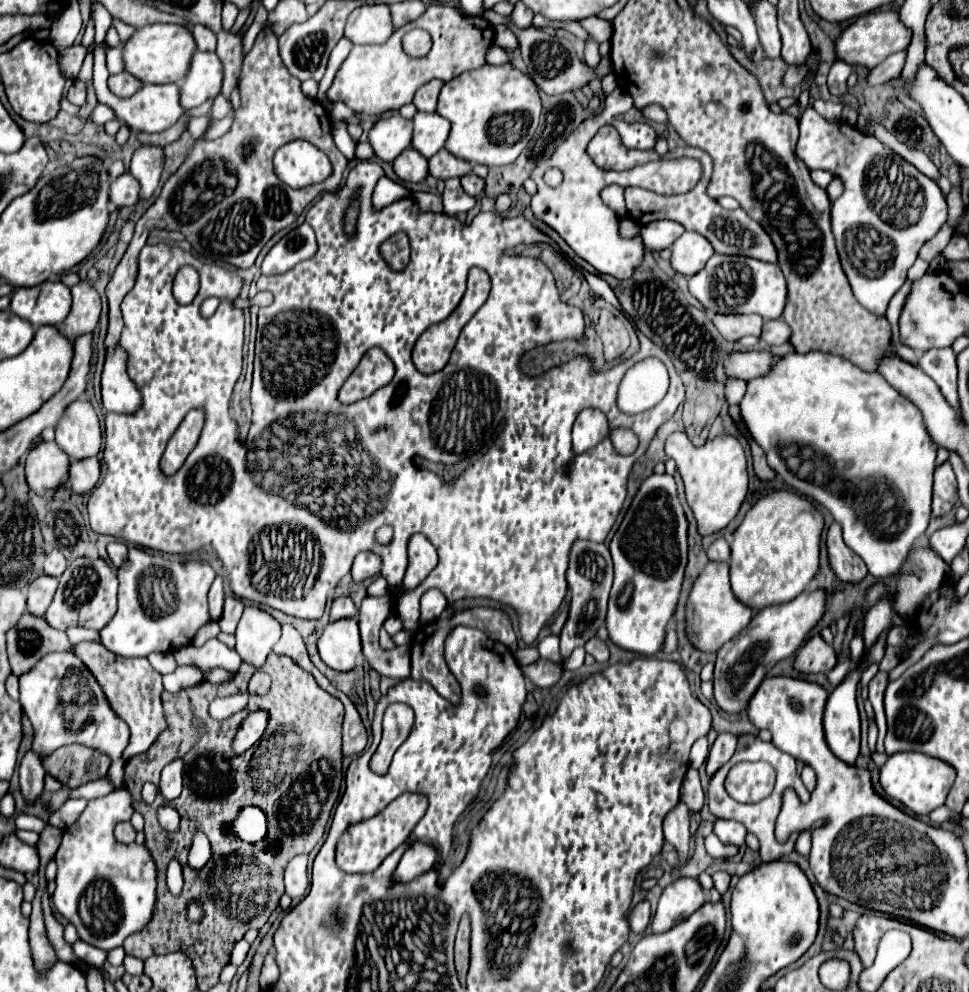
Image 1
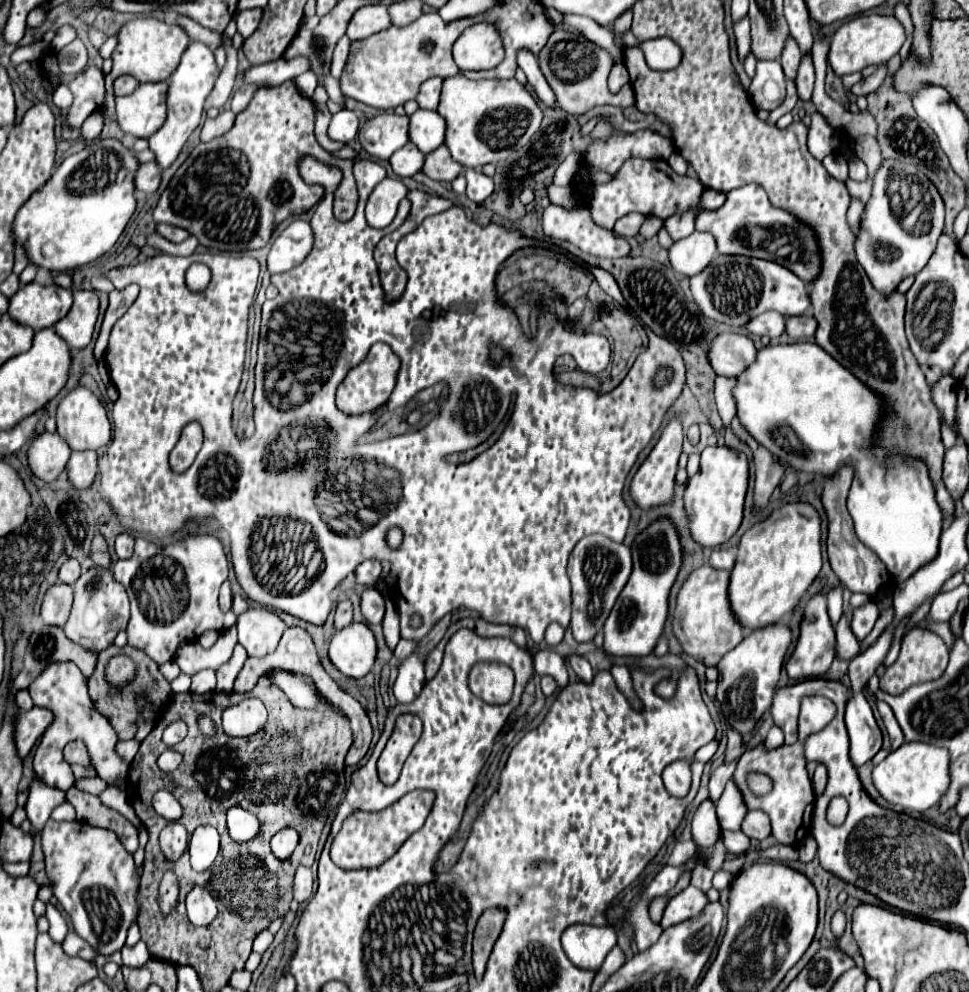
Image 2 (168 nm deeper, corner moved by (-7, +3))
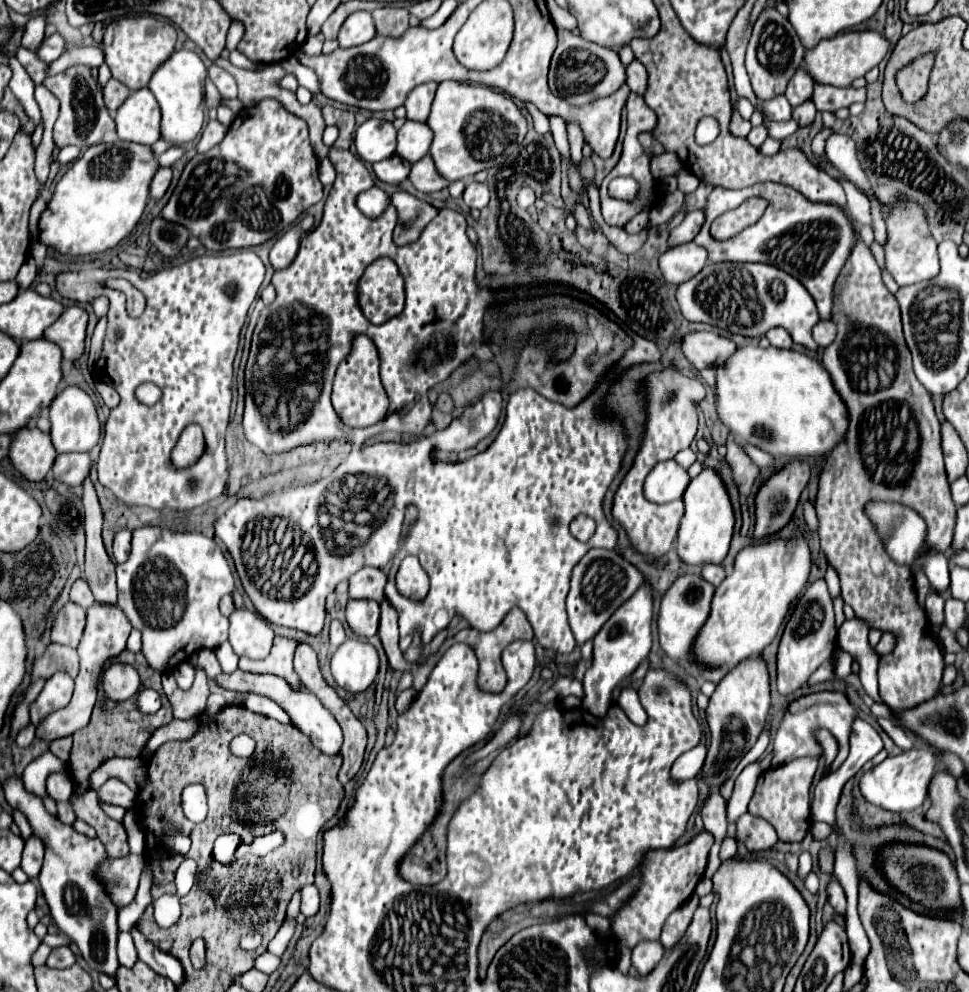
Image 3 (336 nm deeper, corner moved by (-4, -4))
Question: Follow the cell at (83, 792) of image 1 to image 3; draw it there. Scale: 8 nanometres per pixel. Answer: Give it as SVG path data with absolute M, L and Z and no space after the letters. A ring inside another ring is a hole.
M32 834L30 840L26 840L24 854L22 854L22 864L20 864L20 868L28 874L28 878L34 878L34 876L40 874L42 856L44 856L44 844L36 834Z

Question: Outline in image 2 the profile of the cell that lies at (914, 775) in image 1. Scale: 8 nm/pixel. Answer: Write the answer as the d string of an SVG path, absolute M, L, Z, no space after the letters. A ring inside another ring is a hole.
M903 743L873 769L873 785L885 801L921 813L935 807L945 793L945 787L949 787L949 753L931 743Z

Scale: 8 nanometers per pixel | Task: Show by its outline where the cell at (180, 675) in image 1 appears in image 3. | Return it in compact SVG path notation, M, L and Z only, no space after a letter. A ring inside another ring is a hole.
M188 662L180 664L178 668L174 668L174 678L176 678L178 688L188 690L192 686L192 680L194 680L194 666L190 666Z

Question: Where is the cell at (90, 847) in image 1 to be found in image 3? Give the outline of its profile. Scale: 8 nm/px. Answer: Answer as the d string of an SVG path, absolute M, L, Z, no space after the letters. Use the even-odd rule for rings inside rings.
M10 778L4 784L4 792L8 804L12 808L20 808L26 814L32 830L38 832L38 836L46 846L44 864L38 878L56 926L72 942L76 942L82 958L88 962L90 968L114 976L118 968L118 956L116 956L118 906L110 900L110 896L106 894L106 886L98 876L100 866L110 858L104 844L98 838L78 834L72 826L52 818L44 810L42 800L24 790L20 778Z

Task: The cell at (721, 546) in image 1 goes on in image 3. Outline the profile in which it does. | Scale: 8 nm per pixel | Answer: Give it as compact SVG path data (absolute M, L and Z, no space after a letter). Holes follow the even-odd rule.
M704 564L704 570L702 570L702 578L708 580L710 584L718 586L724 578L726 578L726 572L720 564Z

